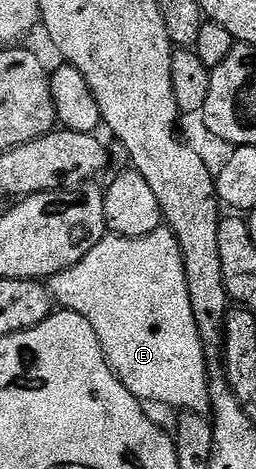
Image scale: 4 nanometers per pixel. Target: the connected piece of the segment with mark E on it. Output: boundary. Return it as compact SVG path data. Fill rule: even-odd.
M161 228L141 238L106 236L74 268L66 268L66 272L58 272L50 279L50 293L57 307L73 310L90 320L90 328L98 332L108 366L141 403L157 402L160 406L173 406L176 412L202 415L211 411L208 364L204 360L198 324L194 324L182 252L171 230Z

